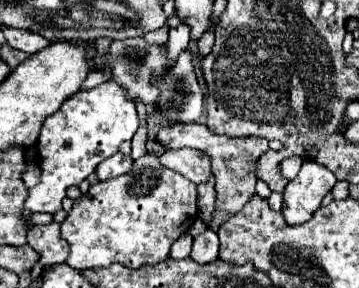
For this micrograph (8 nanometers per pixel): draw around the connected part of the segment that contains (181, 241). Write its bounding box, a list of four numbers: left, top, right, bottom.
[170,234,192,260]

